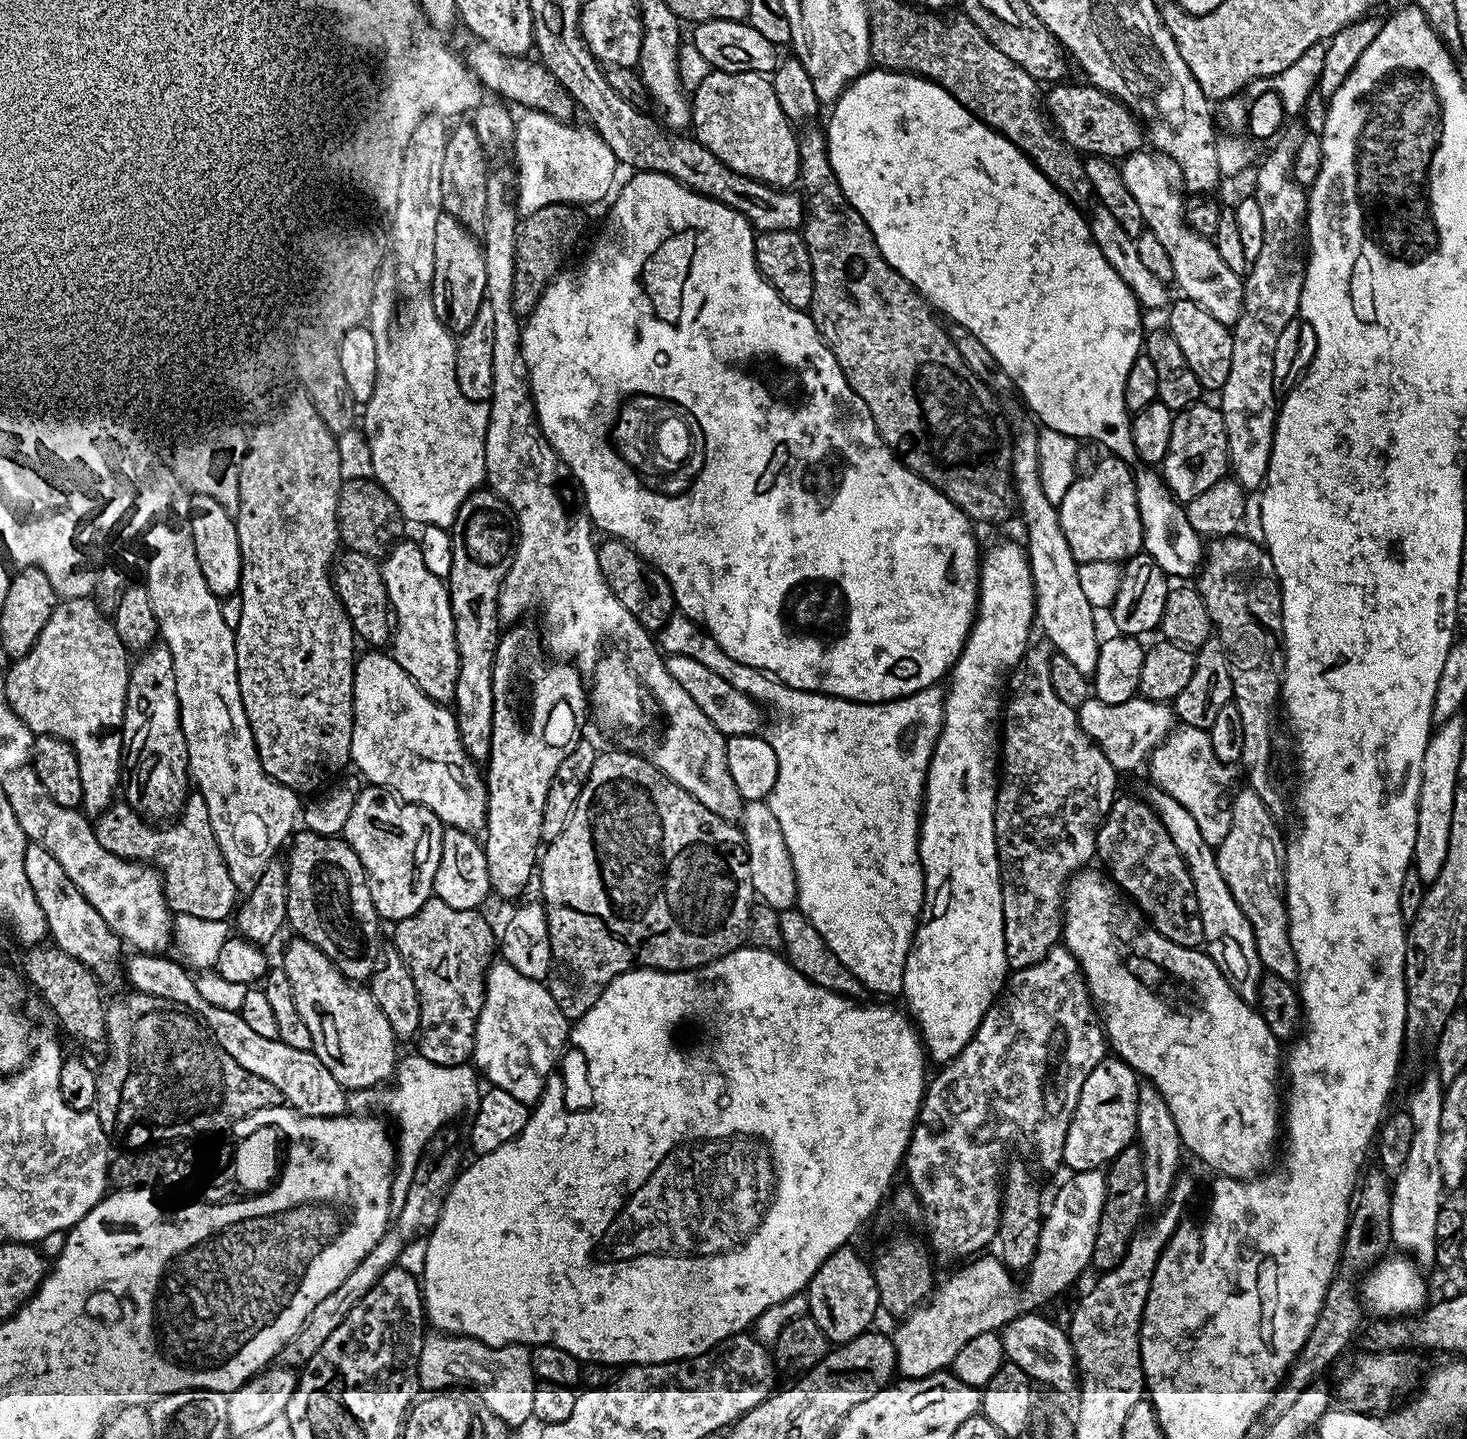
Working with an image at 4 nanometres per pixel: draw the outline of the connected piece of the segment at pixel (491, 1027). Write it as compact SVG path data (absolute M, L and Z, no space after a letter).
M505 962L493 963L486 977L484 1005L476 1023L472 1051L472 1060L483 1079L523 1104L535 1105L569 1044L570 1022L558 1010L558 1002L554 1002L547 987L539 980L526 978Z

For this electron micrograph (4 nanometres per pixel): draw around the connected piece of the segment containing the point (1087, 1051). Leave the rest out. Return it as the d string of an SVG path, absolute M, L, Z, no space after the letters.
M1057 946L1050 950L1050 954L1046 954L1046 958L1042 958L1042 962L1038 962L1034 966L1029 968L1023 968L1017 972L1012 972L1010 979L1005 983L1001 993L996 997L996 1001L990 1006L990 1010L986 1010L986 1014L982 1018L982 1022L978 1026L978 1030L974 1034L974 1038L970 1038L970 1042L966 1042L966 1046L958 1053L957 1056L952 1059L949 1064L943 1065L939 1069L940 1073L936 1077L929 1079L927 1081L926 1087L924 1089L924 1100L920 1104L920 1114L916 1121L916 1127L912 1130L912 1141L908 1144L908 1151L904 1153L904 1163L902 1165L903 1171L906 1173L908 1171L907 1183L910 1185L913 1192L916 1194L917 1200L920 1201L920 1211L922 1213L922 1221L928 1227L928 1240L927 1243L930 1245L932 1243L932 1248L941 1256L944 1260L960 1260L963 1256L968 1256L967 1258L975 1257L977 1254L983 1253L984 1248L988 1243L993 1243L996 1240L996 1231L1000 1228L1000 1202L1002 1199L1002 1173L1006 1168L1006 1159L1004 1160L1004 1147L1011 1142L1015 1136L1020 1136L1025 1132L1026 1135L1040 1136L1040 1141L1036 1144L1036 1156L1040 1159L1040 1164L1044 1168L1052 1168L1055 1164L1059 1165L1064 1158L1064 1143L1066 1142L1066 1130L1070 1130L1070 1122L1074 1118L1074 1110L1078 1106L1078 1094L1082 1094L1082 1082L1086 1082L1087 1076L1090 1074L1090 1070L1094 1070L1094 1066L1098 1066L1098 1062L1102 1062L1106 1055L1106 1037L1104 1035L1104 1025L1098 1015L1097 1009L1094 1007L1092 1002L1092 997L1088 995L1088 984L1084 980L1084 971L1080 969L1080 963L1074 959L1071 954L1069 954L1068 949L1063 946Z

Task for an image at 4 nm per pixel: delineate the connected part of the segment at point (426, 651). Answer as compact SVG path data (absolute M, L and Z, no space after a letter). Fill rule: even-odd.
M403 540L389 547L380 569L394 617L390 652L424 695L437 702L448 702L453 699L458 682L458 650L448 586L441 577L426 570L419 543Z

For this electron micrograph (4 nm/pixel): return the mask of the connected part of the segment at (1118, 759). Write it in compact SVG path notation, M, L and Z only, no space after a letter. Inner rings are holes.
M1139 694L1117 704L1090 699L1078 709L1078 715L1082 731L1100 747L1106 758L1110 758L1120 774L1138 767L1139 764L1141 767L1174 727L1174 712L1167 703L1146 700Z

